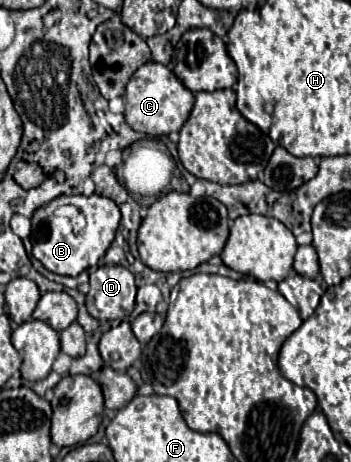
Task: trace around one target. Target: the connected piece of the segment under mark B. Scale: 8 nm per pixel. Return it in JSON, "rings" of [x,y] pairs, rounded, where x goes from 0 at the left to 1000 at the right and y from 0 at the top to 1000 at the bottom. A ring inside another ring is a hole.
{"rings":[[[234,420],[165,424],[148,437],[114,446],[91,463],[91,506],[85,506],[91,550],[108,567],[120,567],[125,580],[137,580],[154,593],[222,597],[234,584],[251,584],[285,567],[285,558],[296,554],[296,545],[313,537],[319,519],[325,519],[336,485],[342,485],[342,450],[313,429],[296,429],[279,420],[262,420],[262,424],[234,424]],[[182,442],[217,446],[245,468],[245,494],[228,498],[222,506],[205,502],[205,489],[194,476],[154,468],[154,455],[165,446],[182,446]]]}

